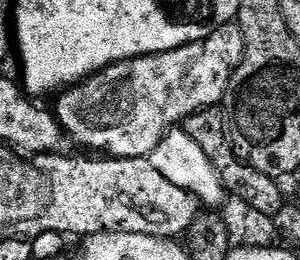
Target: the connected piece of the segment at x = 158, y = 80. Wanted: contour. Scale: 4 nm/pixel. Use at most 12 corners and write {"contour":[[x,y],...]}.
{"contour":[[239,24],[119,61],[55,98],[97,154],[147,157],[219,106]]}

